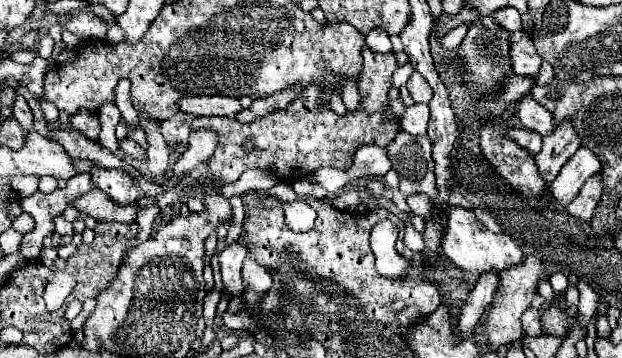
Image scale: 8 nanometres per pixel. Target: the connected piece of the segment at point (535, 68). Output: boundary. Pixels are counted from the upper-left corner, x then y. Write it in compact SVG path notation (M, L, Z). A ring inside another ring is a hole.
M525 32L511 34L511 62L513 62L513 72L517 76L535 78L541 70L543 60L535 50L533 40Z

